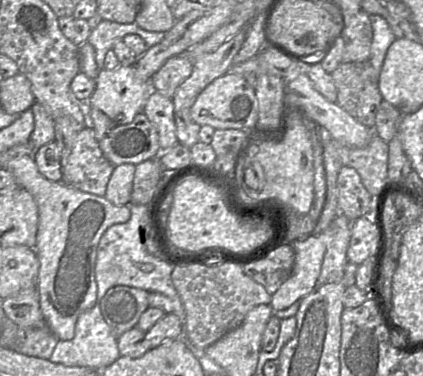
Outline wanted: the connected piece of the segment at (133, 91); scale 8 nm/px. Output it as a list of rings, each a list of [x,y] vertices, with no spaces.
[[[119,65],[112,70],[100,69],[96,78],[96,89],[87,101],[87,106],[102,111],[118,124],[130,123],[142,111],[150,90],[150,81],[139,79],[134,66]]]

